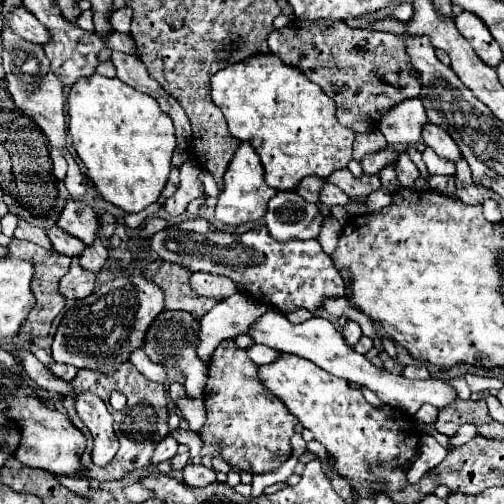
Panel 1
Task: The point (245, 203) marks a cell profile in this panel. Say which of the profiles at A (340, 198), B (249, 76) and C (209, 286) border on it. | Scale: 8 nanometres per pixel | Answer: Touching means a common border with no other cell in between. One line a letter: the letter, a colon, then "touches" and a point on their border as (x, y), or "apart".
A: apart
B: touches (261, 165)
C: apart

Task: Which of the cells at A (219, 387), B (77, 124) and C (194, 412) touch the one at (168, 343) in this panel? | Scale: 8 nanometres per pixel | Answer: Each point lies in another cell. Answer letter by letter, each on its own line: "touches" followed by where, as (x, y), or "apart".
A: touches (202, 391)
B: apart
C: touches (193, 398)

